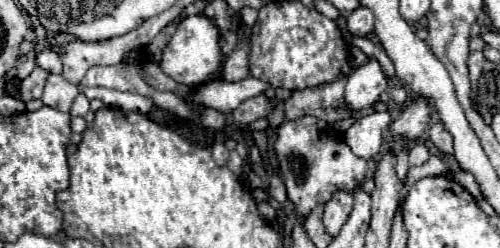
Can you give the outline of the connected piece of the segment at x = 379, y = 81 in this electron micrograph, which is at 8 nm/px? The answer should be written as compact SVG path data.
M371 58L365 66L355 68L349 74L343 104L347 110L363 110L379 100L379 94L387 88L387 76L383 74L379 62Z

